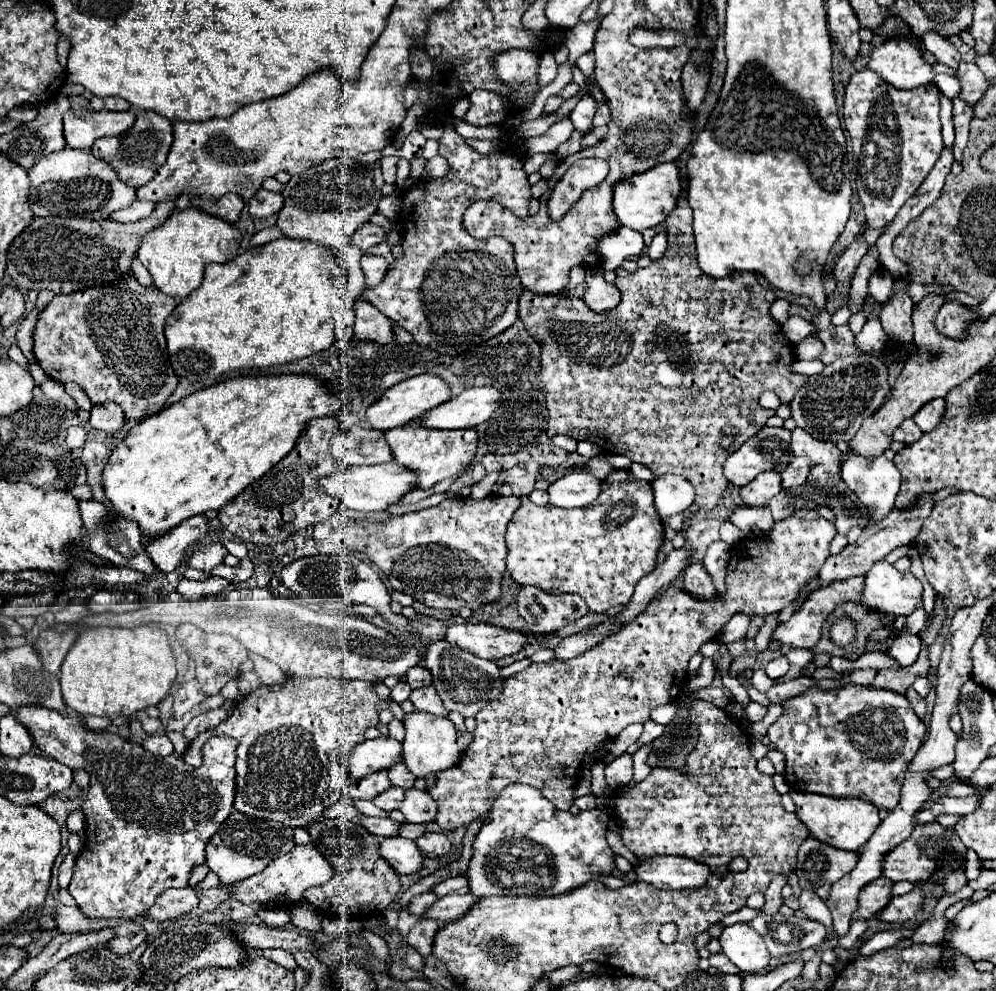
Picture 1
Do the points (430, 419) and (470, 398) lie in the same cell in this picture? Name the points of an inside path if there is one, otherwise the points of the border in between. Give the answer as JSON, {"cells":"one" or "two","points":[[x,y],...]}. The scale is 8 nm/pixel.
{"cells":"one","points":[[468,396]]}

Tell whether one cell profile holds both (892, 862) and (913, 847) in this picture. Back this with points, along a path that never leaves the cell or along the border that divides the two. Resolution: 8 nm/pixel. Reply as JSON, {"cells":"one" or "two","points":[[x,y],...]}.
{"cells":"one","points":[[890,860]]}

